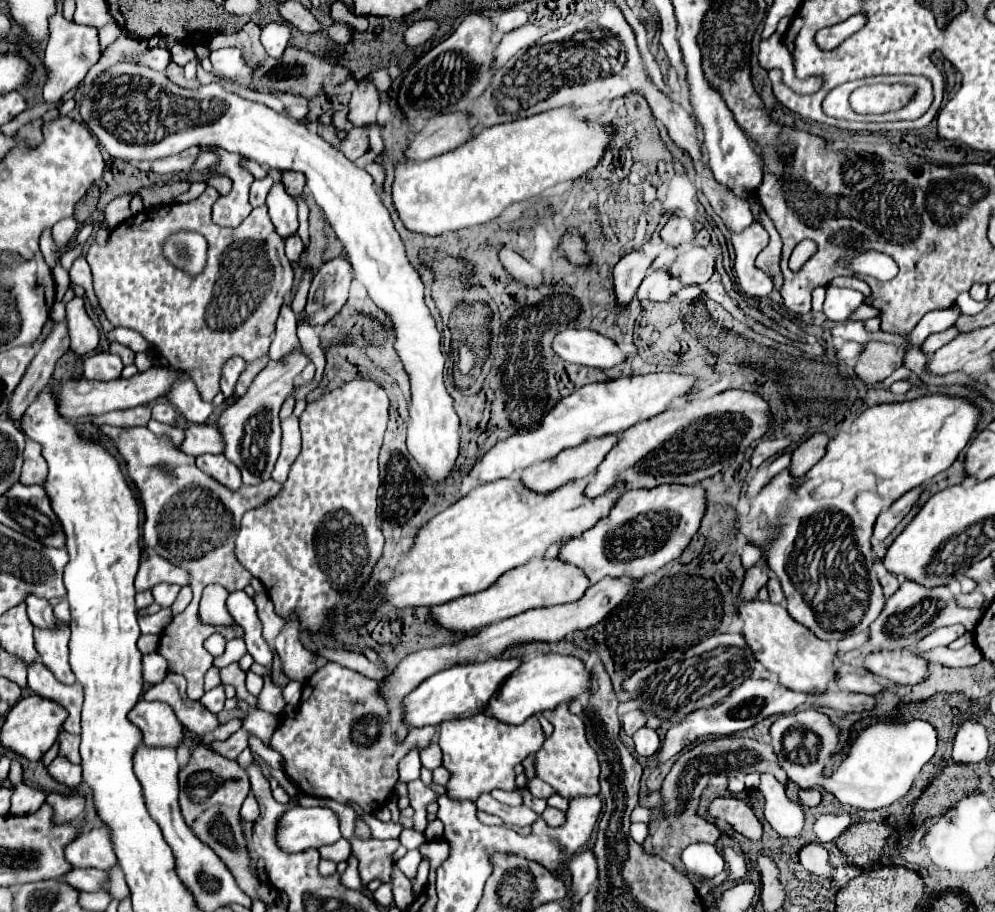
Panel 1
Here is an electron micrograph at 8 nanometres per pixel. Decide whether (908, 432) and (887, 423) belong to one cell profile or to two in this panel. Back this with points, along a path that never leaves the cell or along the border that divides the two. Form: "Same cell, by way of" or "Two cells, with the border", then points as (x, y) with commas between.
Same cell, by way of (895, 430)

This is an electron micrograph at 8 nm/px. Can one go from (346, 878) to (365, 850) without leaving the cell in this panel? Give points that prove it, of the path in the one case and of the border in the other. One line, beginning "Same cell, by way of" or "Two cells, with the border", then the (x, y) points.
Two cells, with the border (352, 854), (354, 856), (357, 856), (358, 870), (362, 881)

